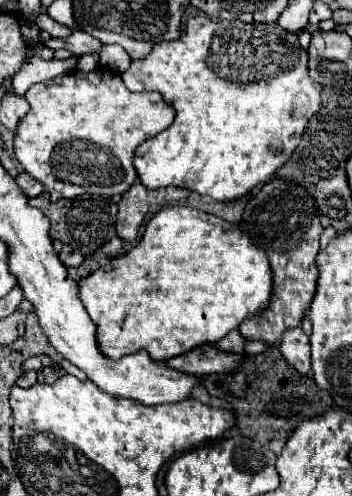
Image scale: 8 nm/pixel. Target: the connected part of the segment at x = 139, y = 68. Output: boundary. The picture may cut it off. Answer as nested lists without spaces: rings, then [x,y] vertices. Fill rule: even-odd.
[[[194,17],[186,23],[186,33],[178,41],[168,41],[162,45],[156,45],[150,53],[150,57],[142,61],[132,61],[130,69],[120,73],[124,85],[130,91],[158,91],[166,103],[170,103],[176,109],[176,119],[174,123],[158,133],[156,137],[146,139],[134,153],[134,167],[138,171],[140,181],[148,189],[160,189],[160,187],[184,187],[190,191],[196,191],[200,195],[212,197],[214,201],[230,201],[230,199],[240,199],[246,193],[250,193],[256,185],[268,183],[276,175],[280,167],[292,157],[296,147],[302,141],[302,133],[306,131],[306,125],[310,117],[320,109],[320,85],[310,79],[308,75],[308,53],[304,47],[298,43],[298,35],[282,29],[276,23],[242,23],[242,21],[212,21],[210,17]]]

